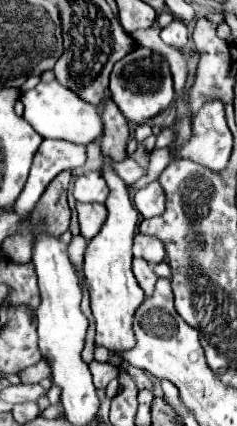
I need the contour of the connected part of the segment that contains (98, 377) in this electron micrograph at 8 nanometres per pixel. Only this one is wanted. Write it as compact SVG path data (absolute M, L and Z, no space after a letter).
M93 361L89 365L89 369L91 369L91 375L93 375L93 385L97 389L105 389L111 379L119 377L119 369L115 365L111 365L111 363L97 363L97 361Z

